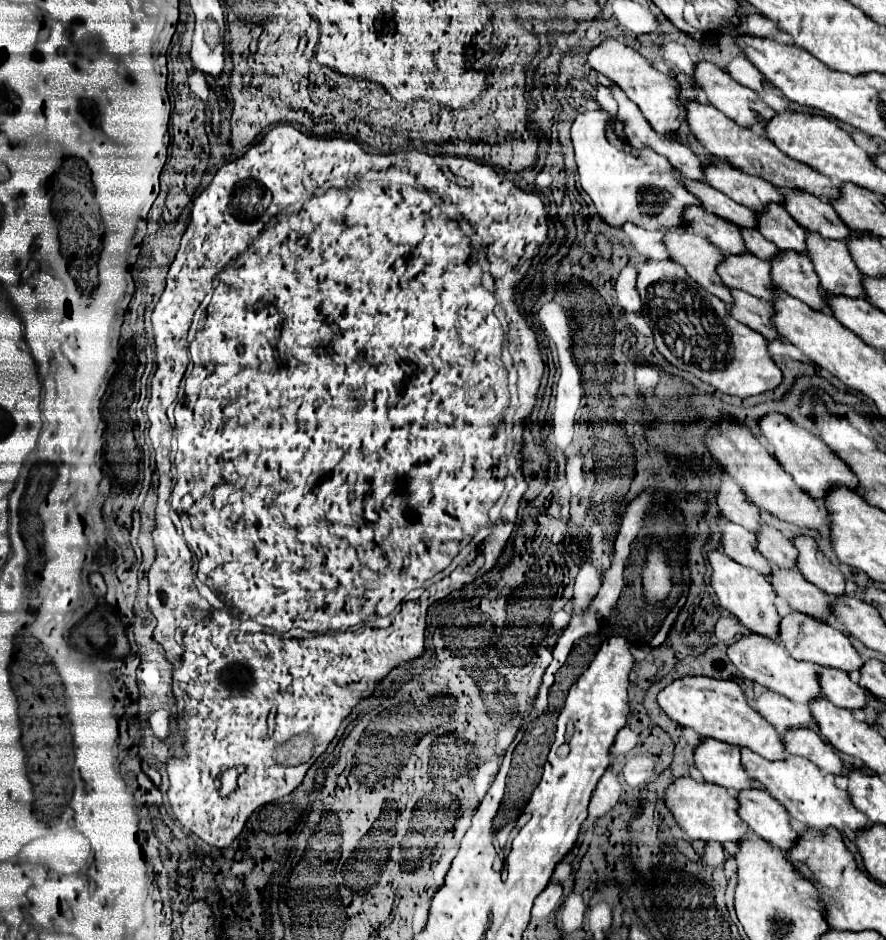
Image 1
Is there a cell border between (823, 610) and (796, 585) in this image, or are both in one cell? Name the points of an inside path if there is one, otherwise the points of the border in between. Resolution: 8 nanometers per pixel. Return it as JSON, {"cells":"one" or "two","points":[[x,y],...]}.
{"cells":"one","points":[[813,593]]}

